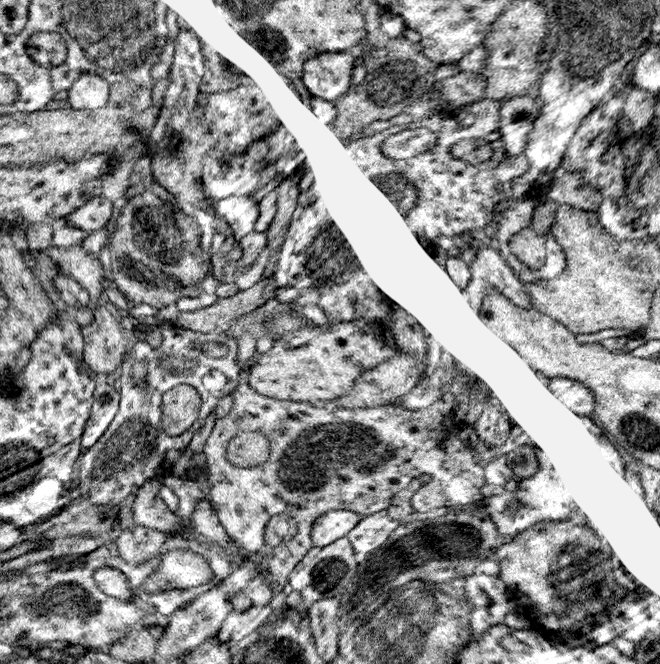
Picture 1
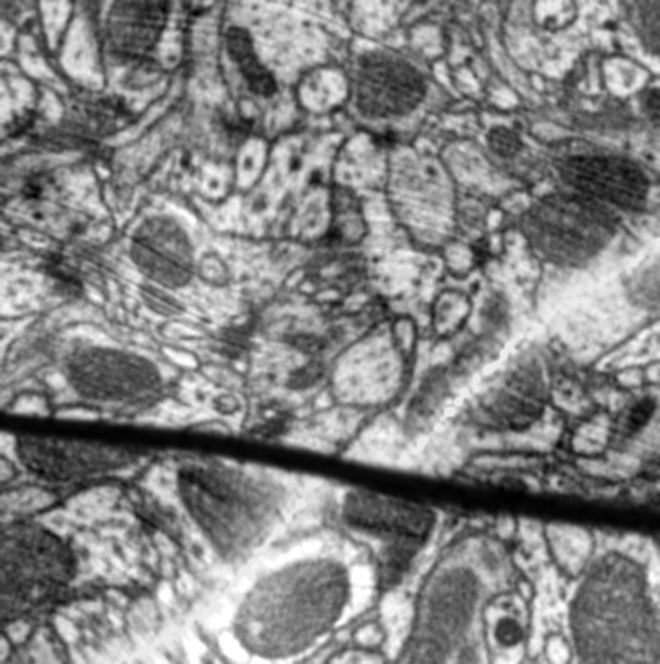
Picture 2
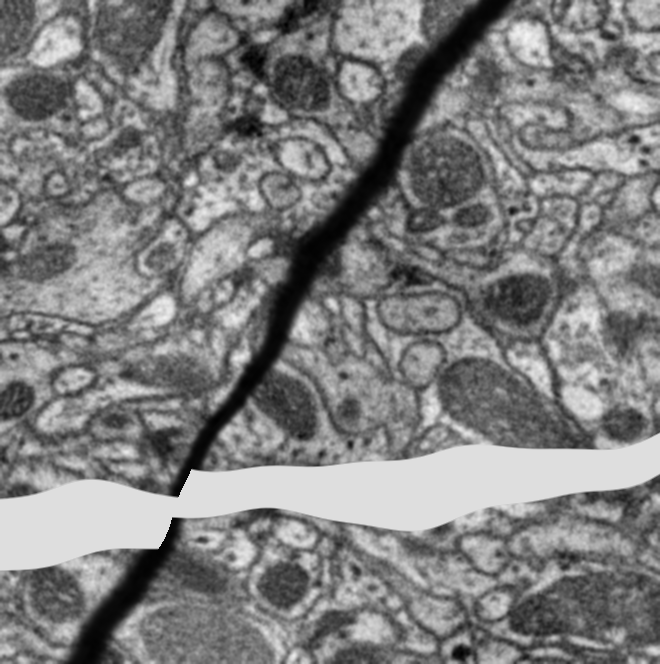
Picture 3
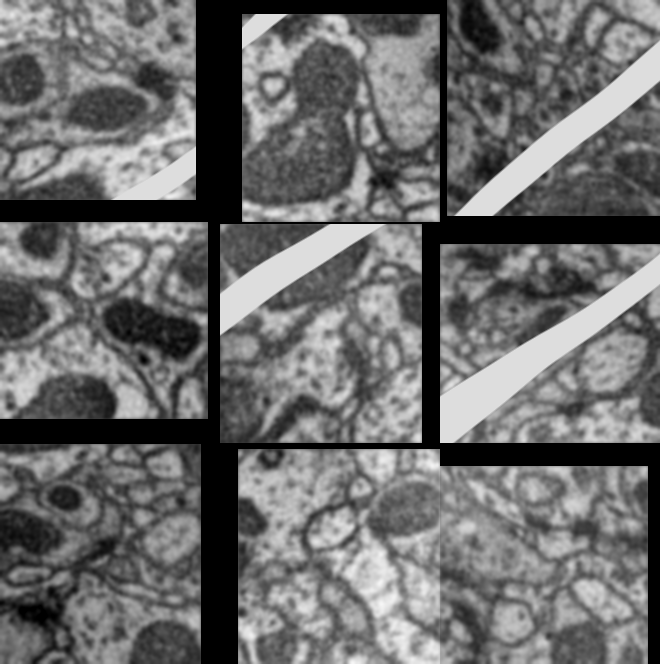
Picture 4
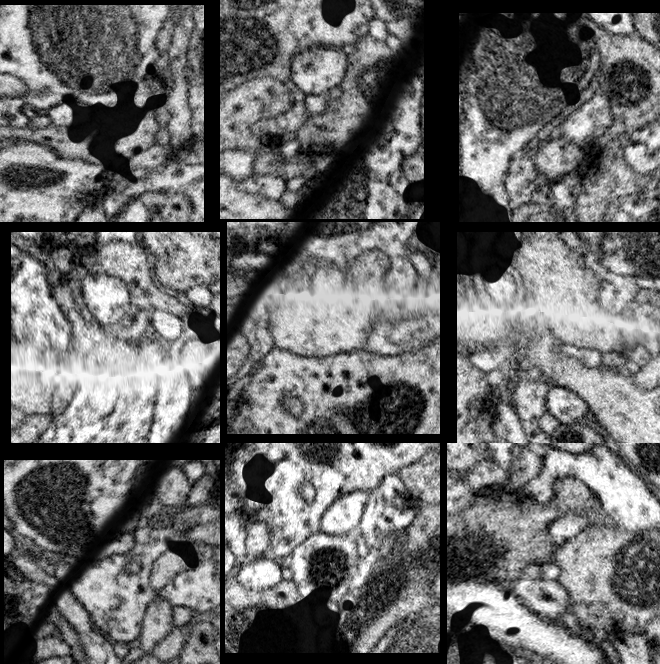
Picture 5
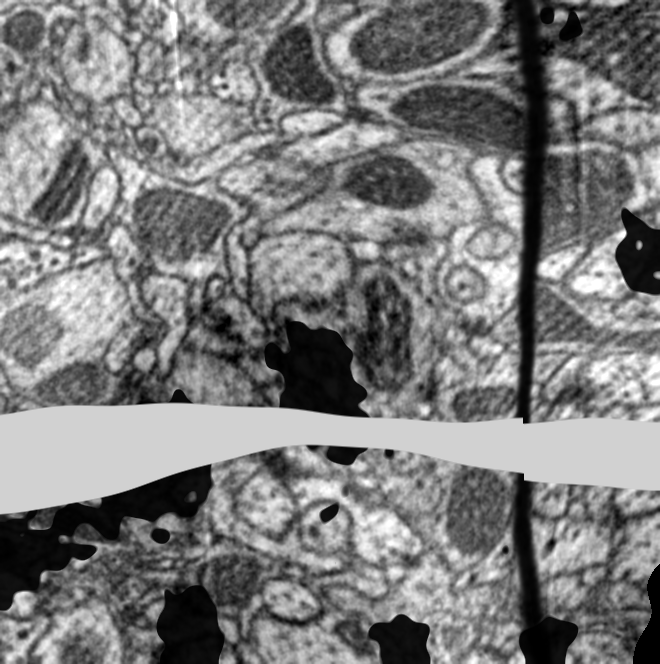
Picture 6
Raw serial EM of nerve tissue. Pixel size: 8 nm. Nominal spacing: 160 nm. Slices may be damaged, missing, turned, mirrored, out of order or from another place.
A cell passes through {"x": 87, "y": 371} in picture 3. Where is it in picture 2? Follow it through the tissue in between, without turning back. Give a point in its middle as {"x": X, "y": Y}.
{"x": 592, "y": 437}

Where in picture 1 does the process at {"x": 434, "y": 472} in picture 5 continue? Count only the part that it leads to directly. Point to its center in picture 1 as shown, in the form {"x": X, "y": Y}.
{"x": 401, "y": 510}

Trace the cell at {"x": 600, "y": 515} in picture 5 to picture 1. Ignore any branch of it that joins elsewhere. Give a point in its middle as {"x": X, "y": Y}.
{"x": 553, "y": 492}

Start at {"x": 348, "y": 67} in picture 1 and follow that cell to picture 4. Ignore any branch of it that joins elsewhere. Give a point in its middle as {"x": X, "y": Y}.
{"x": 330, "y": 529}

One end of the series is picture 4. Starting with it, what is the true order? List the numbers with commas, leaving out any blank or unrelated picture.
4, 2, 6, 3, 1, 5

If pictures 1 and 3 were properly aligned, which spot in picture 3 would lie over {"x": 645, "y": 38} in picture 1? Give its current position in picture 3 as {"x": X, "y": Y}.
{"x": 95, "y": 82}

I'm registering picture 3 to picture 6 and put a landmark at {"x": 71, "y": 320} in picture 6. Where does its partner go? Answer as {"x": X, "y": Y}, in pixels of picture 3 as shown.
{"x": 79, "y": 275}

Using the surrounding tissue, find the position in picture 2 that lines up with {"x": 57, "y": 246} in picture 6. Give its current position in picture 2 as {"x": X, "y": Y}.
{"x": 637, "y": 375}

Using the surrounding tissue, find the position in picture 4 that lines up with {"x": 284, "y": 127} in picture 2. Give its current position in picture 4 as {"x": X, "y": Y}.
{"x": 291, "y": 557}

